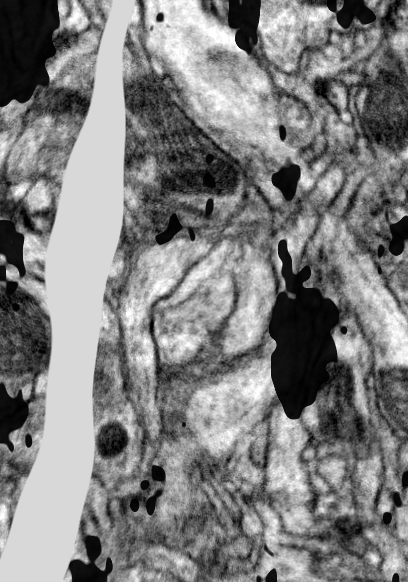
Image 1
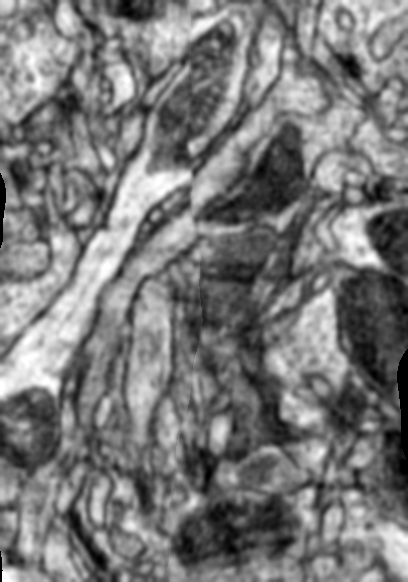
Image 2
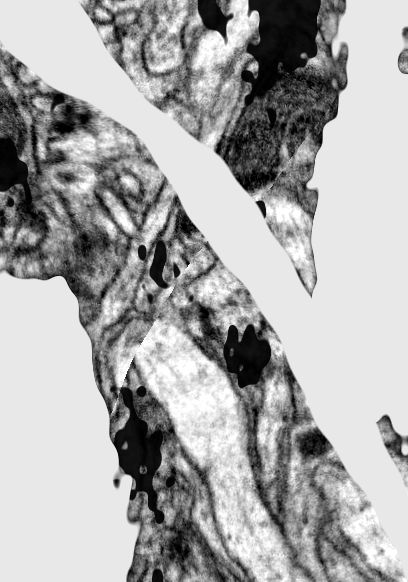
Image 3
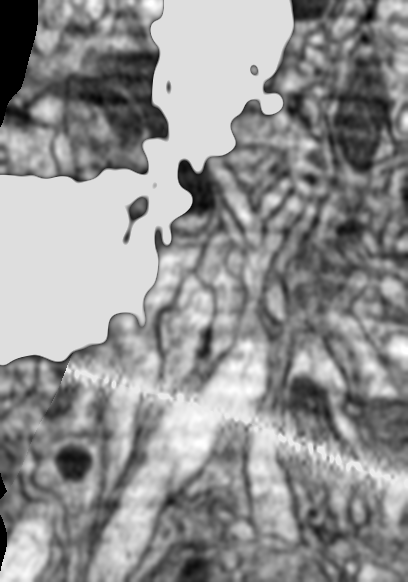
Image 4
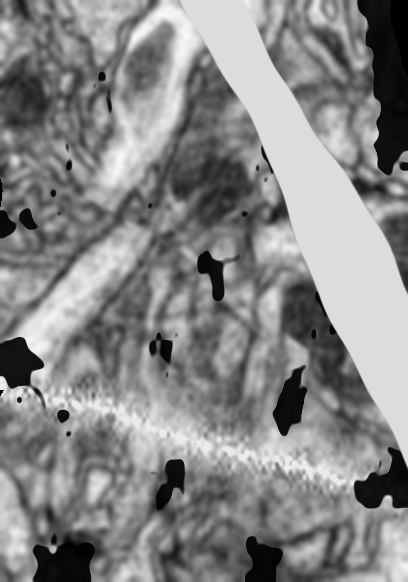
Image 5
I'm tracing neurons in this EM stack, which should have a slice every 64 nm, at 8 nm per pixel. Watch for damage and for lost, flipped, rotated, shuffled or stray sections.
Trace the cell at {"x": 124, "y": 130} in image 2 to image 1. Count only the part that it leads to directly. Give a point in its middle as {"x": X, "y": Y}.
{"x": 294, "y": 116}

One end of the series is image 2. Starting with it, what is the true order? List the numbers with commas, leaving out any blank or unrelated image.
2, 5, 1, 4, 3

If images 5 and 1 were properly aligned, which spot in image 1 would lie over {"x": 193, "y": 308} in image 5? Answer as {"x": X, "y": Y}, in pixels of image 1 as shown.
{"x": 240, "y": 288}

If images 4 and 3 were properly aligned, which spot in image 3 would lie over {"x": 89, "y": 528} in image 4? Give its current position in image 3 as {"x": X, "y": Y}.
{"x": 286, "y": 510}

